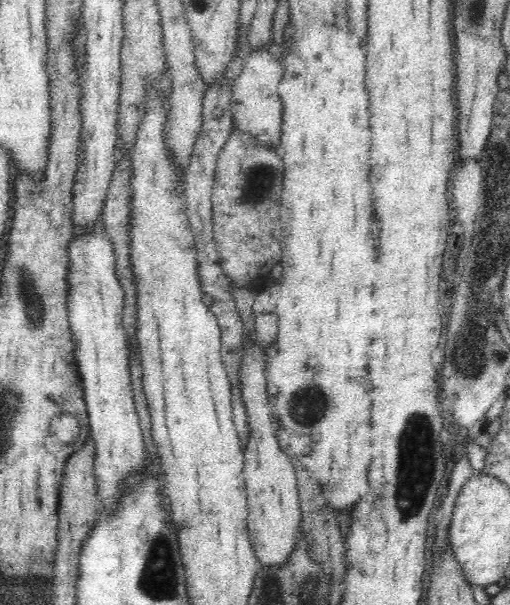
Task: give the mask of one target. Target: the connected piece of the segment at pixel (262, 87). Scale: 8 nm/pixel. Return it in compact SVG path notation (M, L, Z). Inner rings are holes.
M267 50L248 52L244 56L241 71L231 86L231 113L233 128L251 134L257 142L276 149L281 144L282 99L278 95L278 84L284 78L284 65L274 59Z

